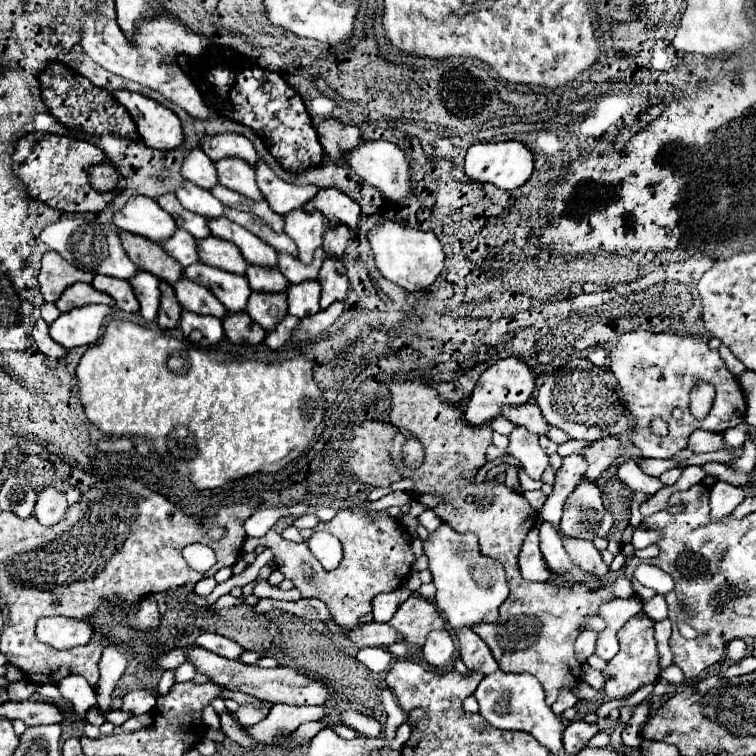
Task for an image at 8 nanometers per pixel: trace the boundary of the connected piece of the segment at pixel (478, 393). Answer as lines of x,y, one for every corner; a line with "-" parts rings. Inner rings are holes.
505,358
505,360
499,360
495,362
493,366
489,366
479,382
475,384
475,390
471,394
471,400
463,412
463,418
465,418
465,424
469,426
485,426
485,424
491,424
497,416
503,414
503,408
505,406
521,406
529,400
531,392
533,392
533,386
535,386
535,374
531,372
531,368
517,360
517,358

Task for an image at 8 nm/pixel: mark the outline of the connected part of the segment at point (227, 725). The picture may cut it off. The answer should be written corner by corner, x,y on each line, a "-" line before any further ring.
223,712
221,714
221,728
223,728
223,732
227,734
227,738
231,738
233,742
237,742
239,746
243,746
243,748
253,748
257,742
233,720
233,716
229,714
229,712

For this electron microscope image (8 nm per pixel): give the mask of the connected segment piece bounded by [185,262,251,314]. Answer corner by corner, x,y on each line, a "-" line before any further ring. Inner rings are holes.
195,262
185,268
185,276
191,282
197,282
211,292
215,292
215,298
227,308
227,312
237,314
245,312
247,300
251,296
249,282
245,276
229,274
225,270
217,270
213,266
205,266
201,262

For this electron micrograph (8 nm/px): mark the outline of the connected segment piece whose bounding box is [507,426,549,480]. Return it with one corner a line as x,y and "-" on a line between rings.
521,426
509,434
507,452
509,452
509,456
513,456
521,462
521,466
533,480
539,480
543,470
549,464
549,456
541,450
537,436

